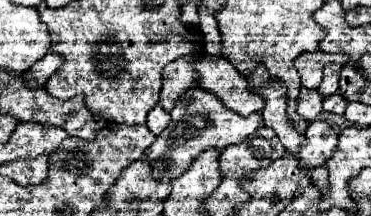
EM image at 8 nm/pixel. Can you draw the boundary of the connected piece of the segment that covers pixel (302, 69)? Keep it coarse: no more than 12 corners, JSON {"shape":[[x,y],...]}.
{"shape":[[320,50],[300,54],[294,68],[302,86],[316,90],[322,68],[328,62],[342,62],[340,54]]}

